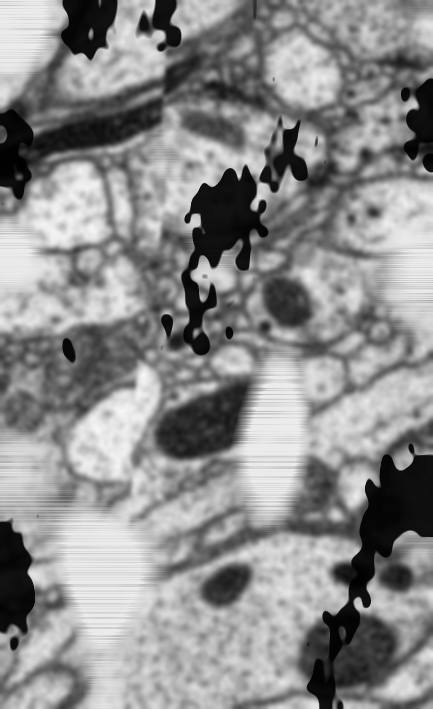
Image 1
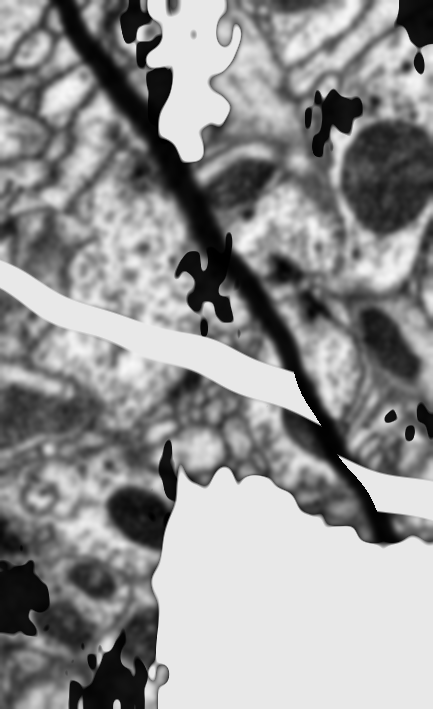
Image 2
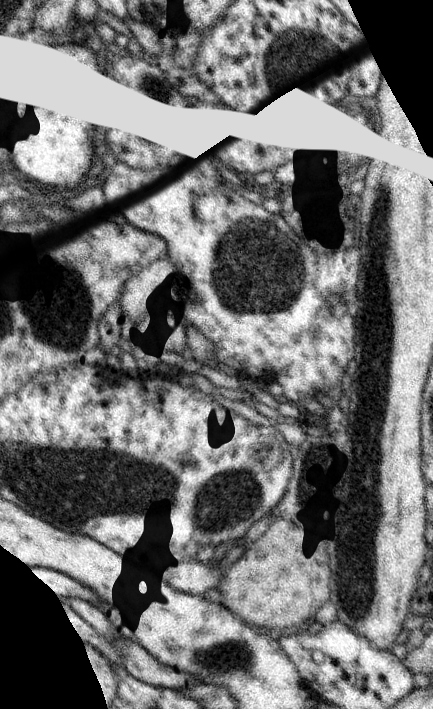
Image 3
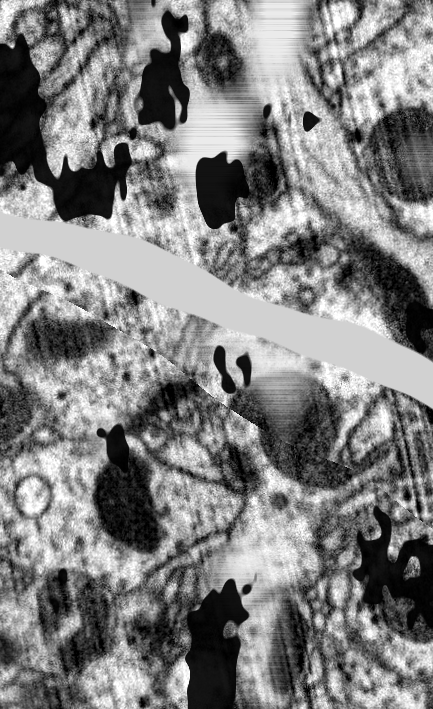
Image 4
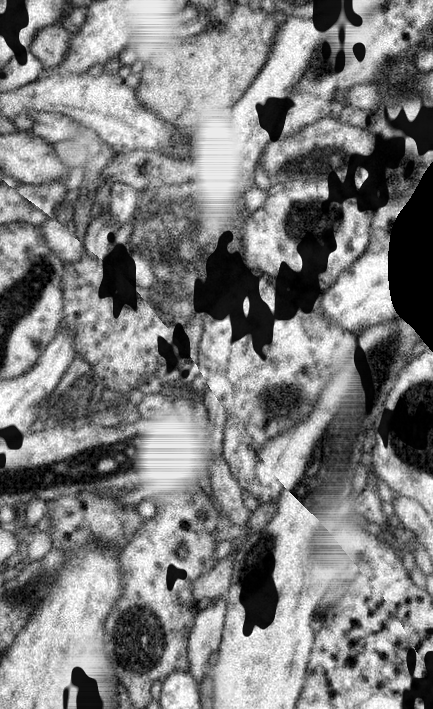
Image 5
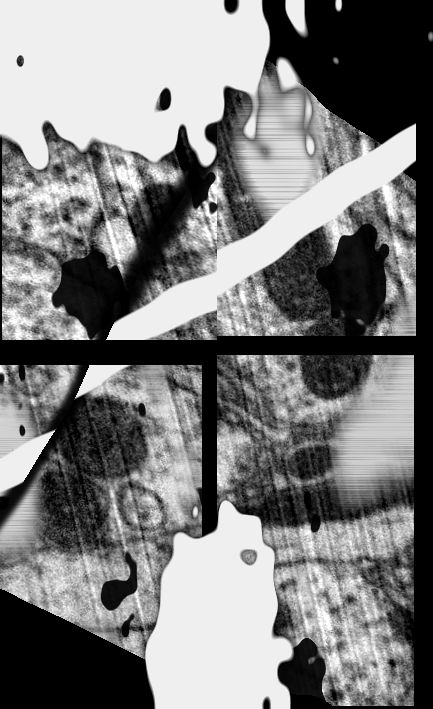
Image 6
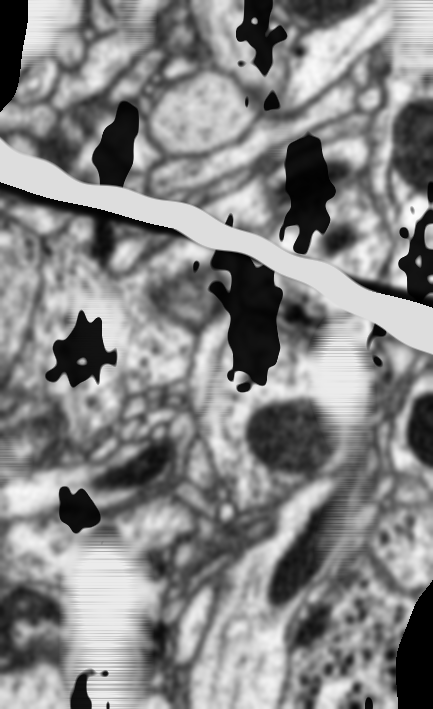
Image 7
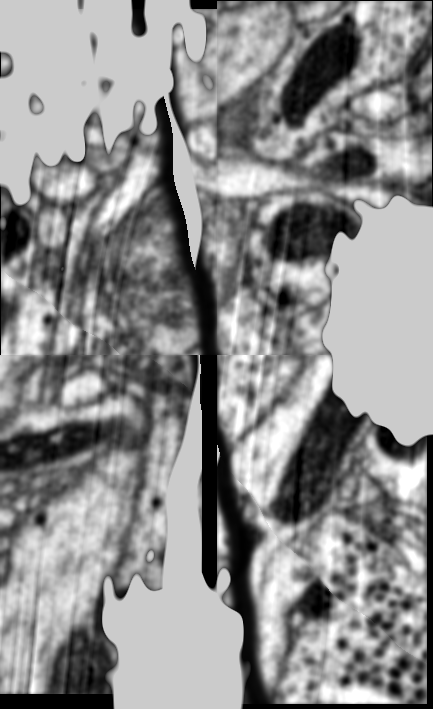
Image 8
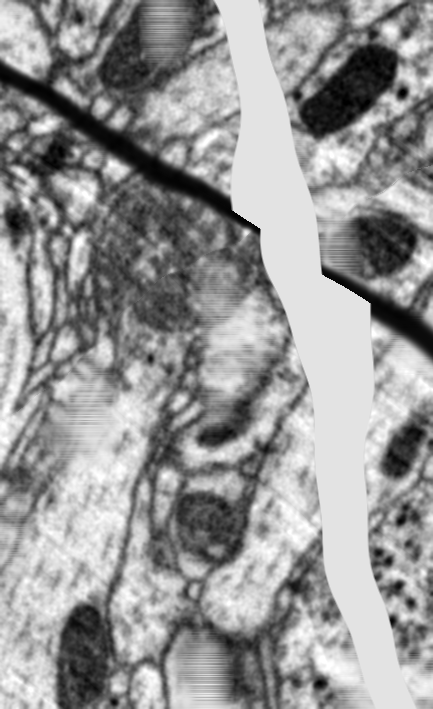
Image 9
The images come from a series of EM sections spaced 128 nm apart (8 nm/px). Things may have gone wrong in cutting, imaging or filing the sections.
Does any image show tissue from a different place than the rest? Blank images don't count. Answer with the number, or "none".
1

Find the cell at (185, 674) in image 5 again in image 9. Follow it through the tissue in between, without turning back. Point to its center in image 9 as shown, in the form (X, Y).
(146, 695)

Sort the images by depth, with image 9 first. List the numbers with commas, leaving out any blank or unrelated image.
9, 8, 5, 7, 2, 4, 3, 6

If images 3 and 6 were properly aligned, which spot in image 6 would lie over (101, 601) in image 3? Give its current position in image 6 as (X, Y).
(410, 220)

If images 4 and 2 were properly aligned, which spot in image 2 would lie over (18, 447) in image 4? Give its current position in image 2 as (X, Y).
(23, 451)

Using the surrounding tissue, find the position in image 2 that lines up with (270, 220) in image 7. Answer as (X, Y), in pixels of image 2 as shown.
(225, 209)

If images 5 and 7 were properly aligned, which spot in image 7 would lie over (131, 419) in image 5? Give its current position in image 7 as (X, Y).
(102, 445)

